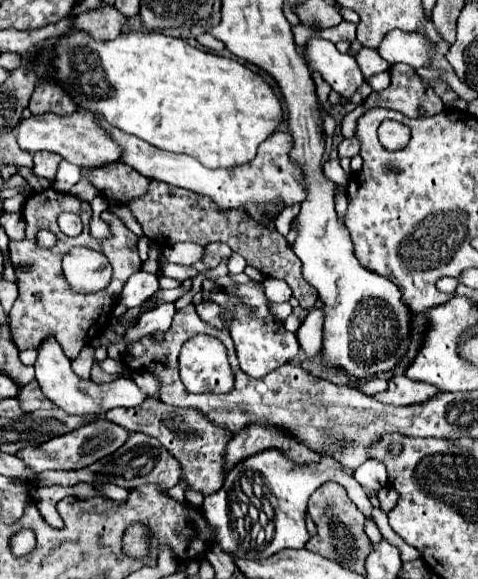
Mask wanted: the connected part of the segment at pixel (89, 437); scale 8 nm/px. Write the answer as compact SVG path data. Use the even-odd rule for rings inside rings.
M98 417L98 419L82 425L80 429L74 429L74 431L70 431L66 435L60 435L60 437L54 437L54 439L46 441L44 445L38 445L38 447L32 447L32 449L20 449L18 457L22 461L26 461L26 465L30 465L36 473L54 471L54 469L74 471L78 467L92 465L94 461L114 453L116 449L120 449L126 443L128 435L130 433L126 429L122 429L120 425L116 425L112 421L106 421L104 417Z

